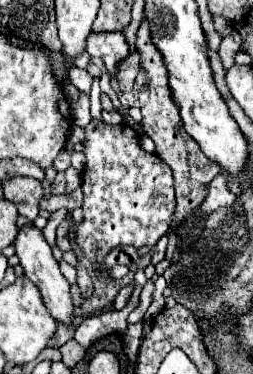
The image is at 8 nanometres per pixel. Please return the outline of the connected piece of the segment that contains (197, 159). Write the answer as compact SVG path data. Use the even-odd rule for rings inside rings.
M145 21L141 23L141 27L137 31L137 43L135 43L135 47L137 47L137 53L141 55L143 69L147 73L147 85L139 93L139 103L141 103L141 113L143 113L141 125L143 125L143 131L155 143L155 155L161 157L161 161L165 161L173 169L173 179L175 179L177 207L175 207L173 225L171 225L171 229L167 233L167 237L169 237L167 259L171 261L173 251L177 249L175 229L181 227L187 221L187 217L191 217L201 207L201 203L205 201L205 195L207 195L207 185L221 171L221 167L217 163L213 163L209 157L205 157L203 151L199 149L197 141L183 131L183 121L179 117L179 109L177 109L177 105L171 99L169 81L167 81L167 69L165 69L165 65L161 61L161 53L151 43L151 31L149 31L149 25Z

